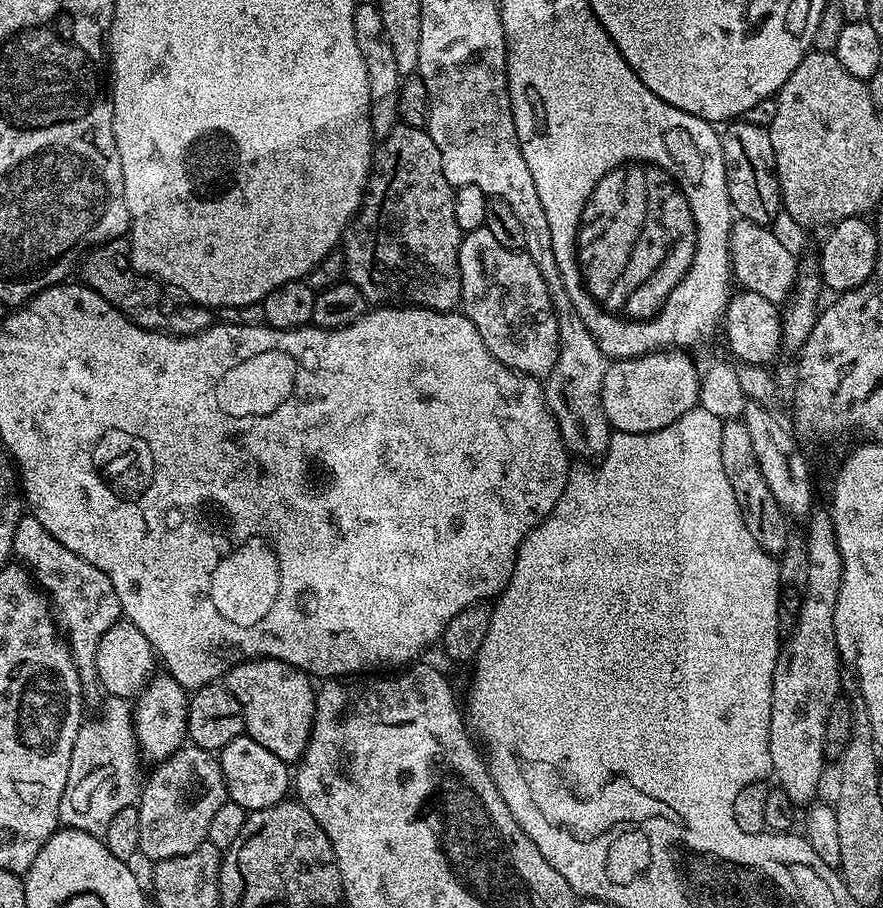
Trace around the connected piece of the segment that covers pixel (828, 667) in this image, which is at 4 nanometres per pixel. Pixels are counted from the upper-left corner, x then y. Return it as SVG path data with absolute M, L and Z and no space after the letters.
M813 511L807 519L806 535L810 554L810 578L806 578L806 594L798 614L797 624L787 633L783 641L780 657L774 666L774 682L770 694L770 758L775 783L790 798L794 806L808 806L817 799L820 779L824 776L826 755L826 722L830 706L841 695L840 671L842 661L834 634L834 606L838 602L838 590L842 582L842 554L838 554L838 542L834 538L832 518L827 511Z

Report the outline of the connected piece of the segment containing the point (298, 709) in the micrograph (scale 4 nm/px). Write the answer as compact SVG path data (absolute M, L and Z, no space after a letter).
M241 660L223 677L224 687L238 698L244 715L244 731L254 742L266 746L281 762L292 766L303 757L316 713L317 689L313 677L281 660Z

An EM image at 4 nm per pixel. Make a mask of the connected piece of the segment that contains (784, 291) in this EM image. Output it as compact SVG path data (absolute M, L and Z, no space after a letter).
M743 218L737 219L732 226L730 246L733 279L745 291L761 294L777 305L789 299L791 290L795 288L797 282L798 256L788 252L779 243L771 227L752 223Z

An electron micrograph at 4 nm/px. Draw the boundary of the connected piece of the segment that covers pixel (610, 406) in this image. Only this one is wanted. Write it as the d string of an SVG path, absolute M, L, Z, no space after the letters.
M661 350L628 360L612 360L602 378L602 406L609 425L617 432L653 432L697 407L702 372L688 356L684 350Z

